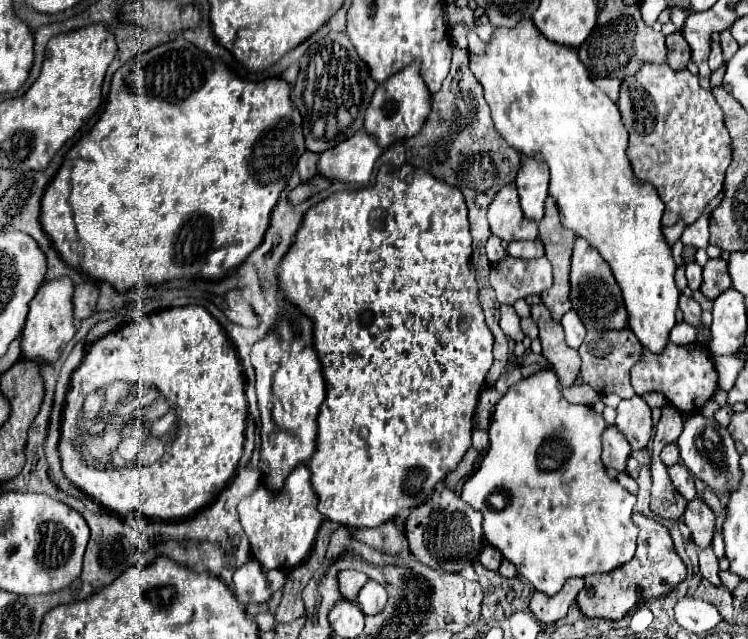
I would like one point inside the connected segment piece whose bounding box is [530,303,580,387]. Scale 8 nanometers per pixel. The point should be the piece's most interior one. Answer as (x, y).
(566, 363)

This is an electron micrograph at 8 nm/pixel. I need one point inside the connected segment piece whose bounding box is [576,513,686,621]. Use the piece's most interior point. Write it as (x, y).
(655, 570)

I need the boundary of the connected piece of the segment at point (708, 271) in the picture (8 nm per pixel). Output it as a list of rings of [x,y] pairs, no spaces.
[[[708,259],[704,265],[704,279],[700,291],[706,299],[716,299],[722,291],[726,291],[732,285],[728,275],[728,263],[724,259]]]

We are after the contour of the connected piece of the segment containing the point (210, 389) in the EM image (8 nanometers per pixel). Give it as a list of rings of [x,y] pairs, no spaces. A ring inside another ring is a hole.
[[[198,305],[164,309],[164,311],[152,313],[148,317],[130,321],[128,325],[124,325],[124,327],[104,335],[96,343],[92,343],[86,357],[82,359],[80,367],[72,373],[70,391],[66,395],[66,405],[64,405],[64,413],[62,413],[60,441],[58,441],[62,473],[72,485],[76,485],[80,491],[84,491],[92,501],[100,503],[102,507],[106,507],[122,517],[128,513],[140,513],[142,517],[152,519],[152,521],[178,521],[178,519],[190,517],[192,513],[196,513],[202,507],[216,501],[220,491],[230,483],[230,479],[236,471],[236,465],[242,457],[246,417],[248,417],[248,403],[246,403],[246,395],[244,395],[244,371],[240,365],[236,347],[230,341],[230,337],[226,335],[226,331],[220,327],[220,323],[204,307],[198,307]]]

